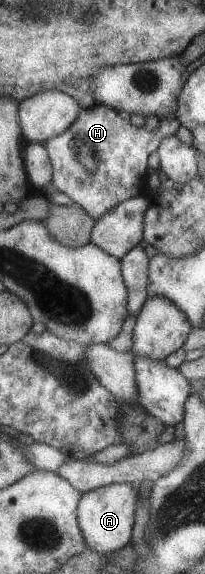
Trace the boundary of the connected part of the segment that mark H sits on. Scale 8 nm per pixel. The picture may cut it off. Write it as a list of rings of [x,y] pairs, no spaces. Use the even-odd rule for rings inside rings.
[[[108,106],[82,109],[78,120],[66,132],[44,143],[53,168],[52,183],[91,218],[98,220],[116,204],[146,193],[146,179],[151,172],[148,166],[150,154],[158,150],[164,138],[176,134],[180,127],[175,112],[166,114],[154,132],[134,126]]]

